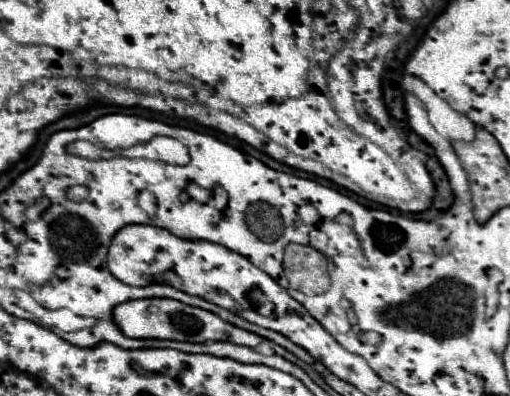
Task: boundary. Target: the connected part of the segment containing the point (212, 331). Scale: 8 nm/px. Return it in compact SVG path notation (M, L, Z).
M146 298L146 300L128 300L112 310L112 320L118 330L128 338L158 338L158 340L180 340L180 342L210 342L210 340L228 340L240 346L256 348L264 342L260 336L236 328L212 312L202 308L186 306L170 298Z

